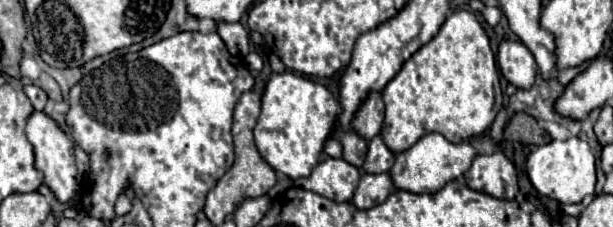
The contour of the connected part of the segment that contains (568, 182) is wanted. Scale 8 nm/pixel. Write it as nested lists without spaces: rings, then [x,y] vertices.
[[[569,138],[569,140],[553,140],[549,144],[543,144],[531,152],[527,158],[527,174],[531,184],[541,196],[553,198],[561,204],[579,204],[585,196],[595,194],[597,181],[596,157],[593,156],[589,144],[581,138]]]

